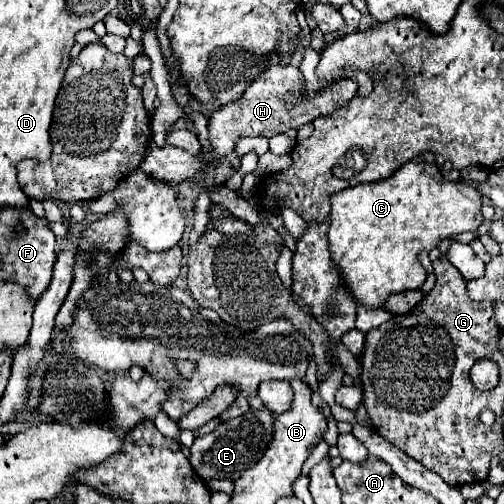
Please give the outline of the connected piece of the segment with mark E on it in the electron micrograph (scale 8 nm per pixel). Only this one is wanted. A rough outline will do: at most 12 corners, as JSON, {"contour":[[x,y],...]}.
{"contour":[[274,415],[224,421],[190,447],[200,477],[236,481],[268,449]]}

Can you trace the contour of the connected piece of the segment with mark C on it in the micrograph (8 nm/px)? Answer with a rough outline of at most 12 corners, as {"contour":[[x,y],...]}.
{"contour":[[436,165],[332,193],[330,257],[358,305],[422,287],[422,249],[482,225]]}

